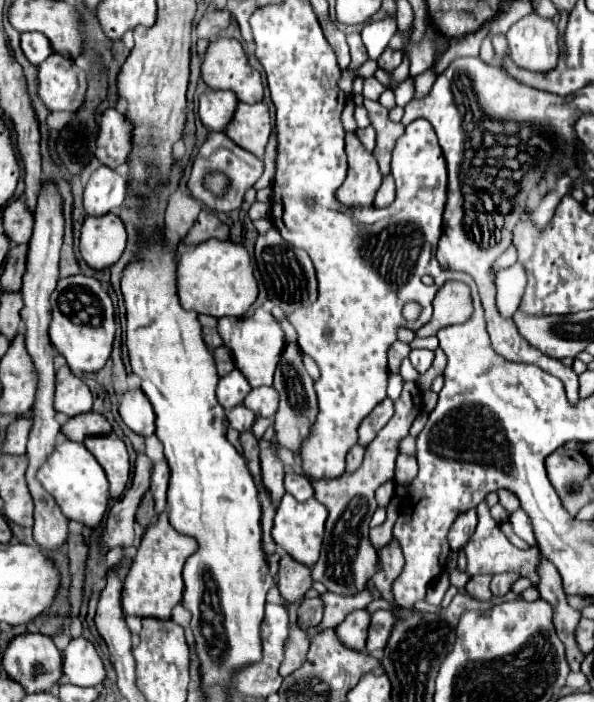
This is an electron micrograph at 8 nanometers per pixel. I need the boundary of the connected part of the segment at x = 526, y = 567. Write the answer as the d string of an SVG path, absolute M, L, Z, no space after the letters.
M482 501L478 507L478 527L474 531L474 535L470 537L470 541L464 545L464 553L466 553L466 559L468 559L468 565L466 565L466 573L470 577L478 575L478 573L490 573L490 575L496 575L496 573L504 573L504 571L514 571L514 573L520 573L522 577L528 577L534 581L538 581L538 575L536 575L536 565L538 565L538 549L532 547L528 551L522 551L518 547L514 547L506 535L500 531L500 525L492 519L490 515L490 507L486 505L486 501Z

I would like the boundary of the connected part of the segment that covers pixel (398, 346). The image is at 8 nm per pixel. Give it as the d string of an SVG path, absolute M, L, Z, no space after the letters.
M402 341L392 343L392 347L388 349L388 367L392 373L398 373L398 367L402 363L402 359L408 357L408 353L410 353L410 347L404 345Z

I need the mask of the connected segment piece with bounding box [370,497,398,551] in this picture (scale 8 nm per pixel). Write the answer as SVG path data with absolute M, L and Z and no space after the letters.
M394 497L394 499L390 501L386 521L384 521L380 527L370 529L370 543L372 543L372 547L374 547L376 551L384 549L384 547L392 541L392 527L394 527L396 517L398 517L398 497Z

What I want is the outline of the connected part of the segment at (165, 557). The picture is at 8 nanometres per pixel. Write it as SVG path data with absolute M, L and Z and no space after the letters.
M164 511L158 517L158 523L146 529L142 543L132 559L132 565L122 589L122 611L126 615L136 615L136 617L170 619L172 607L182 601L182 593L184 593L182 567L192 553L196 553L196 539L178 533L168 523L168 515Z

